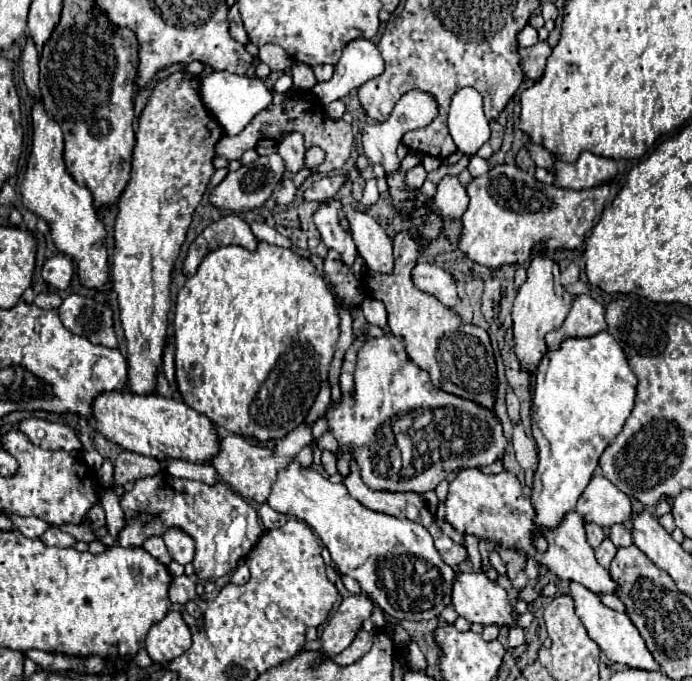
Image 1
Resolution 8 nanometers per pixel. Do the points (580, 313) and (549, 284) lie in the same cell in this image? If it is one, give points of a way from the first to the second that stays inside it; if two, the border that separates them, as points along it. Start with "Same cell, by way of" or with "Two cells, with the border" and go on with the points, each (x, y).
Two cells, with the border (547, 349), (543, 338), (546, 336), (546, 333), (560, 328), (566, 315), (572, 308), (575, 298)

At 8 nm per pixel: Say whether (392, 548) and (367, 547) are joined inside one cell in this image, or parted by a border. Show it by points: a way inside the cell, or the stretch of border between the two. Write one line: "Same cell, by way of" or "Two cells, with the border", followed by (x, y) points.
Same cell, by way of (379, 548)

